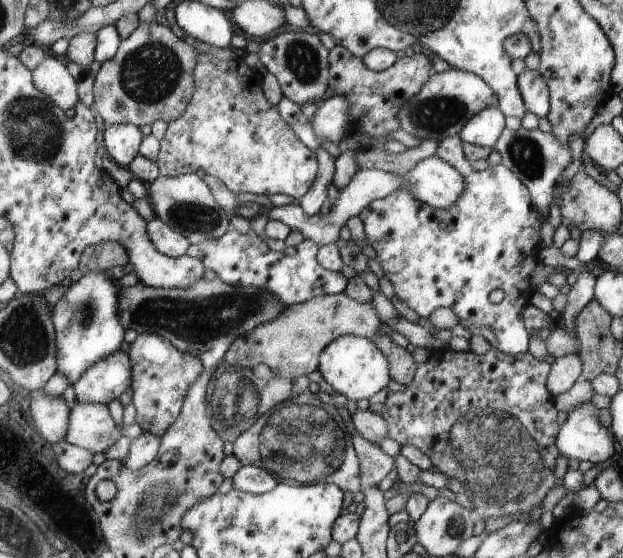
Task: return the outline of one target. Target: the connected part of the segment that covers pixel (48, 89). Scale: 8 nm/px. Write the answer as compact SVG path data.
M48 53L46 59L33 72L35 73L35 84L56 105L59 105L61 110L70 112L72 108L75 108L79 102L78 81L61 57Z

